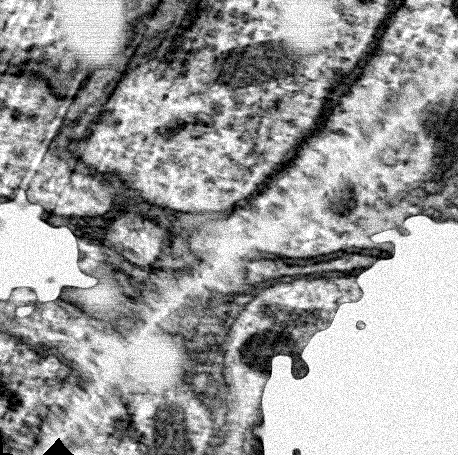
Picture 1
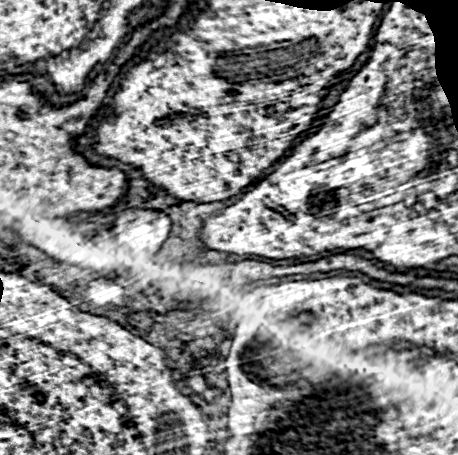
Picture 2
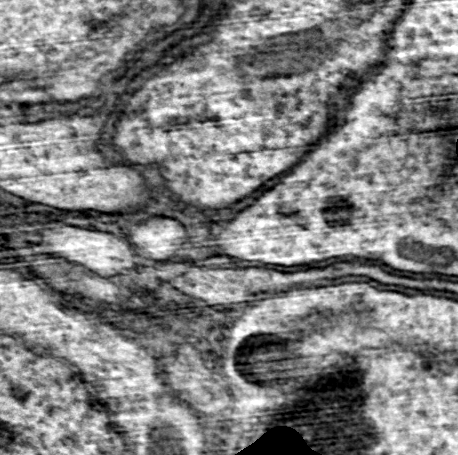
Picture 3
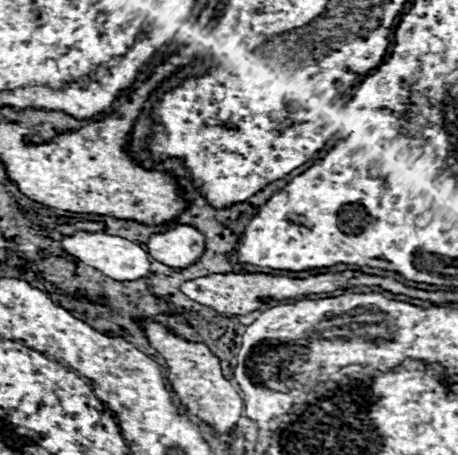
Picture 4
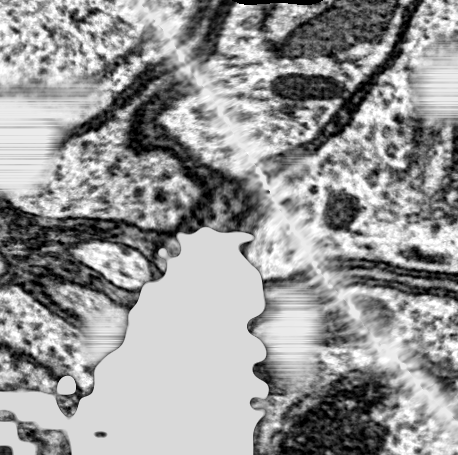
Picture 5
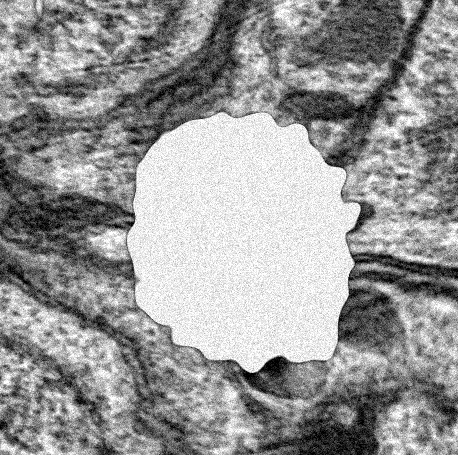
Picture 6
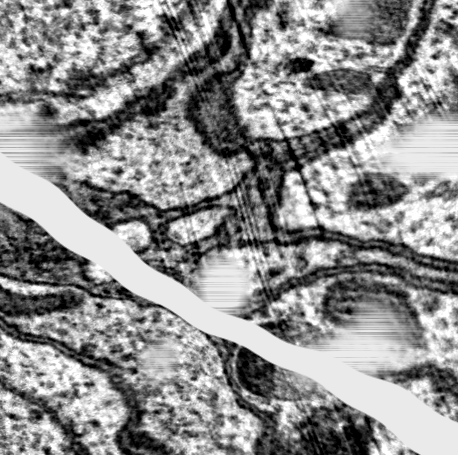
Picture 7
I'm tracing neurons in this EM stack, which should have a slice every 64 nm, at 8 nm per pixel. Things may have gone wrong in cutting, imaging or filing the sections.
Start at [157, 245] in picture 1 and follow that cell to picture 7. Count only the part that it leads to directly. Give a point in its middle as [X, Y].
[194, 227]

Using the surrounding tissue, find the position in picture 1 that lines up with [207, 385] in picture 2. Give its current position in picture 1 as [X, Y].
[211, 381]

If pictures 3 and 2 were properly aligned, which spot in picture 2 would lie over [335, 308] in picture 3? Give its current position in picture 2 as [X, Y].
[327, 304]

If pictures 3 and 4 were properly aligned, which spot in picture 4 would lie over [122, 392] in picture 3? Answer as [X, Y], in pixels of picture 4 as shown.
[134, 400]

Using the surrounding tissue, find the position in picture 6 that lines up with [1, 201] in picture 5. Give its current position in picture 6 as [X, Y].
[4, 175]

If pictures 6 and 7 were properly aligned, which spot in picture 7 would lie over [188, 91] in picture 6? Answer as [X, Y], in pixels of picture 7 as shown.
[200, 65]

